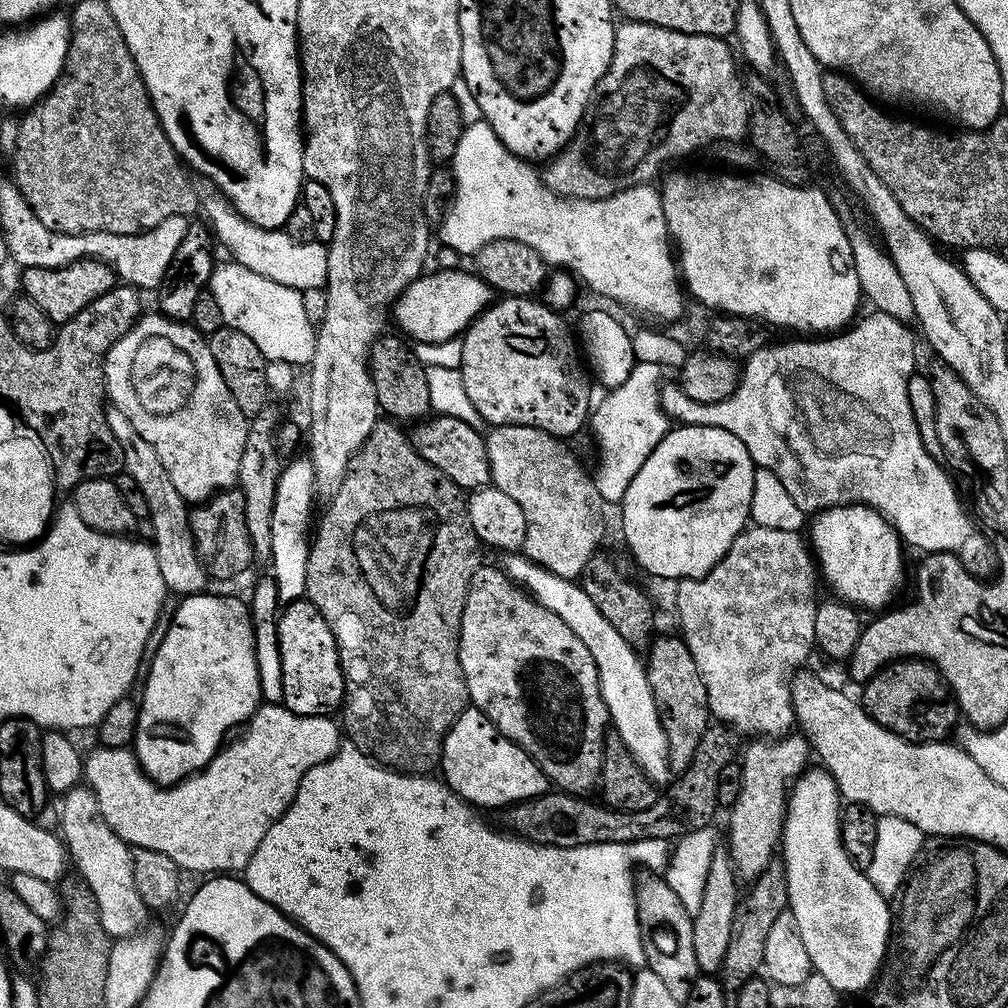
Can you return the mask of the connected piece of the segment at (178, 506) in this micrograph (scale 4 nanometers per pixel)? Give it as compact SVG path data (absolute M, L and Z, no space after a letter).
M109 407L106 415L114 438L118 438L118 446L122 446L123 471L128 472L134 482L138 482L138 490L142 490L142 498L146 498L146 506L152 515L150 540L156 549L158 570L162 570L169 593L177 592L177 597L183 598L193 592L205 591L206 569L196 554L196 544L192 540L189 505L178 494L178 490L174 490L174 482L170 482L166 466L162 466L158 454L154 454L154 446L150 446L150 442L146 442L146 438L142 438L134 426L130 426L130 418L114 407Z

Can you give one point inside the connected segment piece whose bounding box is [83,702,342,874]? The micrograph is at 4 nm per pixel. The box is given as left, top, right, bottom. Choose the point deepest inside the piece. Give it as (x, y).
(212, 822)

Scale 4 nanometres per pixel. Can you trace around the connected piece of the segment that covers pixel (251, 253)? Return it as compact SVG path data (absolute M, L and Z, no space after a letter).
M200 182L195 185L196 195L200 197L199 211L204 212L203 219L210 225L213 237L229 252L237 264L254 270L282 286L296 288L299 292L311 293L311 288L323 289L328 283L328 248L315 239L303 244L279 228L259 228L225 198L215 184Z

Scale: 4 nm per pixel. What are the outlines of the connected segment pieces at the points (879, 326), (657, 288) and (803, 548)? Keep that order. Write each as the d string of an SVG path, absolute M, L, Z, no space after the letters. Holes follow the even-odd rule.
M872 310L869 313L869 316L862 317L863 315L861 315L847 330L829 335L827 338L788 338L792 340L786 341L785 344L775 344L775 342L765 344L743 361L742 375L734 394L730 394L730 398L726 398L722 402L713 404L694 402L694 398L690 398L681 390L679 383L672 382L661 390L659 407L672 422L714 426L722 430L730 430L730 434L734 434L734 438L738 438L738 442L742 442L742 446L746 446L746 450L757 468L765 468L778 474L778 482L782 482L782 486L786 486L790 498L794 498L794 502L798 502L798 506L805 514L823 512L826 508L837 508L843 504L865 504L866 507L875 508L877 512L882 513L896 527L901 541L909 549L921 548L921 553L924 554L953 552L966 566L970 575L981 578L991 577L993 575L992 567L996 564L996 552L992 549L991 542L976 529L977 521L973 519L970 512L970 517L968 517L968 512L964 509L963 502L960 501L960 492L956 489L955 482L948 477L949 469L943 463L940 465L941 461L937 457L931 456L926 450L926 446L918 434L918 422L914 422L914 410L910 410L908 383L917 371L916 340L903 321L895 320L893 316L885 312Z
M482 118L470 123L463 129L461 138L456 146L456 150L450 161L450 171L455 176L455 198L451 203L450 210L447 212L446 218L438 226L441 240L452 250L460 254L475 255L481 246L496 240L512 240L518 242L526 242L526 246L531 246L533 250L538 250L538 254L542 254L544 261L556 270L567 270L576 277L577 281L589 284L594 291L600 296L609 296L612 300L617 300L620 304L625 304L628 308L633 308L636 312L645 312L648 316L657 316L660 320L676 320L684 312L684 296L686 300L686 292L682 287L681 277L678 275L678 264L674 259L674 248L670 243L668 235L668 223L664 217L662 210L662 202L660 194L651 183L639 184L633 188L622 190L618 194L614 194L610 198L602 198L601 200L574 200L571 196L557 196L556 193L550 191L543 182L541 175L531 169L533 168L527 161L514 155L505 144L494 134L493 128L488 122Z
M749 526L738 534L738 538L734 538L730 550L726 550L724 557L714 566L714 570L710 570L710 574L706 574L701 580L682 580L675 585L676 612L680 615L681 630L679 629L679 631L682 633L684 645L690 650L690 654L694 654L698 674L702 674L702 682L706 686L709 713L719 723L730 725L748 738L779 738L791 733L796 724L796 715L792 709L792 682L796 673L807 665L804 663L807 662L808 655L816 648L814 614L818 603L815 588L816 580L818 584L818 568L805 537L804 540L802 537L800 532ZM780 604L788 604L788 620L784 617L784 608Z

